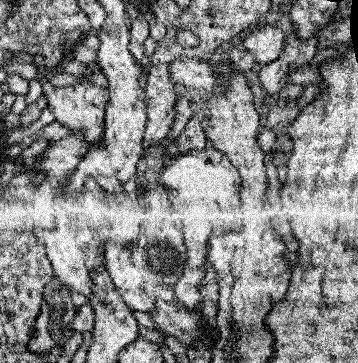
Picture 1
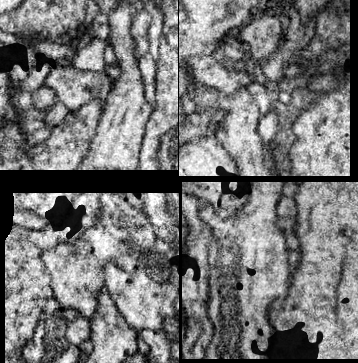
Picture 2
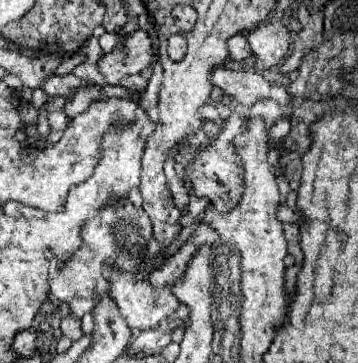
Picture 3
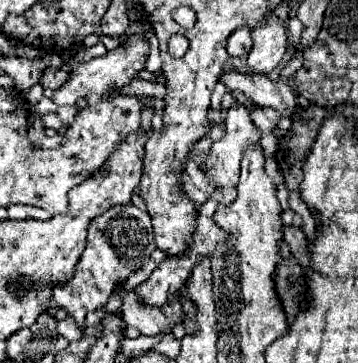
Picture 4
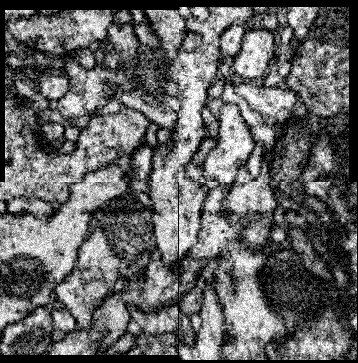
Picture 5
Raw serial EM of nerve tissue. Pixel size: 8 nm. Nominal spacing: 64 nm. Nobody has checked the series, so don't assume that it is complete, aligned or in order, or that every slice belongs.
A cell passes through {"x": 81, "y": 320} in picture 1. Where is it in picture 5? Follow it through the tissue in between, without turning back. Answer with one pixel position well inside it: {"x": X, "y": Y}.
{"x": 63, "y": 320}

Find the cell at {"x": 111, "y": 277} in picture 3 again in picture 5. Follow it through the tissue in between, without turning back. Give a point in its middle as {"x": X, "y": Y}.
{"x": 173, "y": 319}

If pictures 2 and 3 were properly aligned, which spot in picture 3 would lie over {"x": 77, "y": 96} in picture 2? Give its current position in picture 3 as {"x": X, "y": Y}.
{"x": 79, "y": 108}

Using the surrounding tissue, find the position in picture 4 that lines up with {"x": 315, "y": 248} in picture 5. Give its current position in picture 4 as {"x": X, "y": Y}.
{"x": 316, "y": 251}

